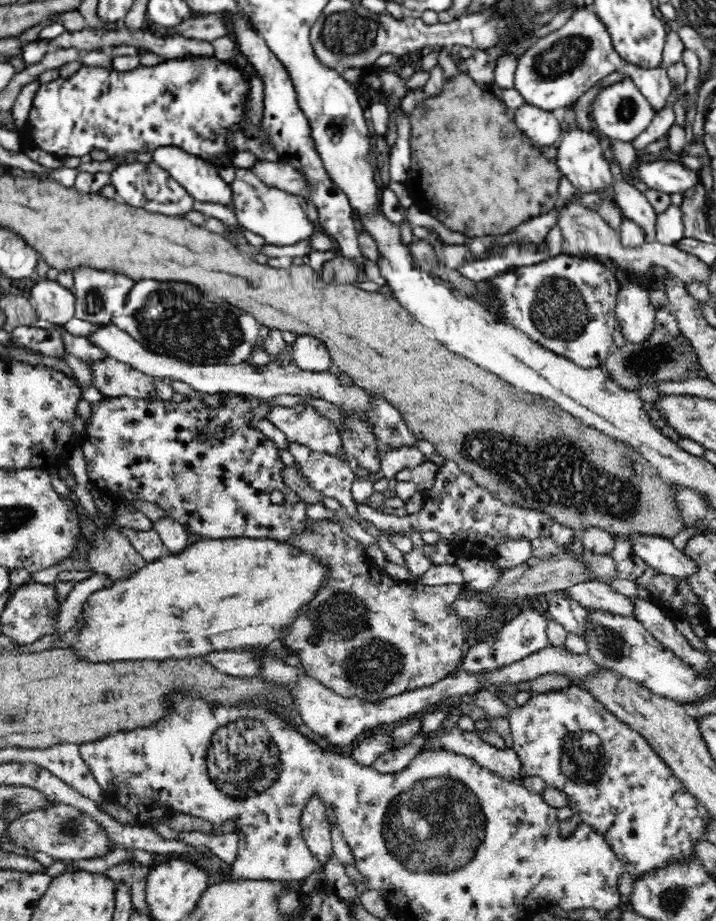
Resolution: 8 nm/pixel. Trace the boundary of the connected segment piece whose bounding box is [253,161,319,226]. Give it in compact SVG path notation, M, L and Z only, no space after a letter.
M258 161L254 166L254 173L262 179L266 185L274 185L278 189L300 198L308 216L316 226L316 218L319 212L312 200L312 194L316 192L314 186L316 181L308 177L308 173L303 168L296 168L290 161L266 162Z

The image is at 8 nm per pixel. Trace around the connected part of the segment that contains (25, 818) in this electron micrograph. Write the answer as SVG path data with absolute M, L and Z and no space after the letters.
M55 801L24 813L20 820L13 822L9 826L8 834L18 847L45 852L55 860L92 860L92 858L104 858L104 856L108 856L114 850L116 843L109 836L103 822L98 822L91 814L84 812L81 808L76 808L73 804L60 801Z

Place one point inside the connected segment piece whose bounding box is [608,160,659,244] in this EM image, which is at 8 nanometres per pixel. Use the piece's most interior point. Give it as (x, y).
(633, 204)

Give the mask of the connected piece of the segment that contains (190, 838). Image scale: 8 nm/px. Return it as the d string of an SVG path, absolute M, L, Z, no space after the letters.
M192 831L179 833L179 838L194 846L207 846L216 856L227 863L234 862L238 854L238 839L234 832L212 835L201 831Z

